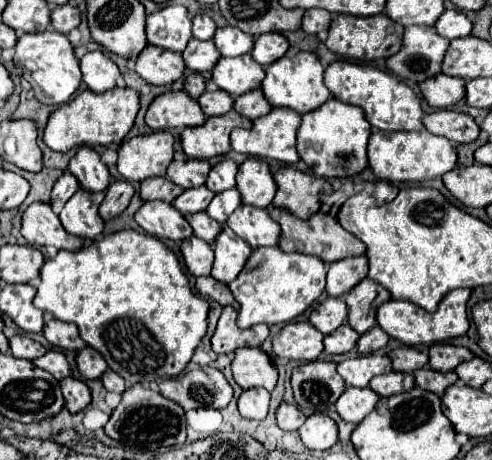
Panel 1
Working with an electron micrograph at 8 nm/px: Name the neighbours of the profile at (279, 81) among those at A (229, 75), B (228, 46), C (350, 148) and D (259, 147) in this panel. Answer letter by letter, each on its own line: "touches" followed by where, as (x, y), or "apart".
A: touches (263, 77)
B: apart
C: touches (317, 107)
D: touches (288, 109)

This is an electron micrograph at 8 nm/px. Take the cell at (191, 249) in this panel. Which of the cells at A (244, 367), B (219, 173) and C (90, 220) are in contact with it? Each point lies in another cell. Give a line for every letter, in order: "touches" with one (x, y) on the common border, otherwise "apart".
A: apart
B: apart
C: apart

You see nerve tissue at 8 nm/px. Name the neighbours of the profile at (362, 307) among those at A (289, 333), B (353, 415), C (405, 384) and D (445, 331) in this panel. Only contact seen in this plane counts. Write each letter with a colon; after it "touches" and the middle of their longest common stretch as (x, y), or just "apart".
A: apart
B: apart
C: apart
D: touches (377, 309)

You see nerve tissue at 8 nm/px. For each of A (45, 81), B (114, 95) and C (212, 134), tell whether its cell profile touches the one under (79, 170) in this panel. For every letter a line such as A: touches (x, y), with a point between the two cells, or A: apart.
A: apart
B: touches (87, 146)
C: apart

